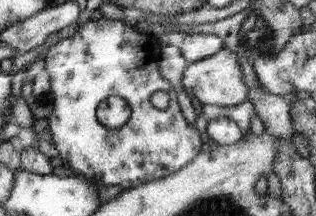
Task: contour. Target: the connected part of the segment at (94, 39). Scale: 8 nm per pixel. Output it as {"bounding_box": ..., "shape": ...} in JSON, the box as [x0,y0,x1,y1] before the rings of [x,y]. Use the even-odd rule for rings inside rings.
{"bounding_box":[42,16,206,189],"shape":[[[101,16],[98,20],[90,19],[86,24],[80,24],[80,29],[73,36],[68,38],[63,38],[56,44],[48,49],[48,52],[42,56],[45,62],[45,70],[50,77],[50,90],[48,92],[48,100],[52,103],[52,114],[48,116],[48,129],[52,132],[52,143],[56,146],[59,152],[59,156],[66,160],[70,166],[70,170],[75,174],[82,174],[88,178],[88,180],[93,180],[96,184],[102,184],[106,186],[121,186],[122,189],[130,189],[156,179],[163,177],[169,177],[170,174],[177,173],[178,170],[185,169],[190,162],[193,162],[193,158],[200,154],[200,146],[204,146],[204,141],[206,138],[200,138],[200,132],[196,128],[190,126],[190,122],[186,122],[186,118],[182,115],[180,106],[176,100],[177,90],[172,86],[169,80],[166,80],[162,75],[160,70],[158,70],[158,54],[160,54],[160,44],[159,40],[150,40],[146,33],[139,31],[137,28],[132,26],[132,24],[123,22],[117,19],[108,19]],[[158,90],[164,90],[170,95],[170,103],[166,110],[158,110],[150,104],[150,96]],[[118,96],[126,100],[130,106],[131,116],[130,120],[120,126],[120,128],[108,128],[101,124],[96,117],[96,109],[98,109],[98,104],[104,101],[107,97]]]}

